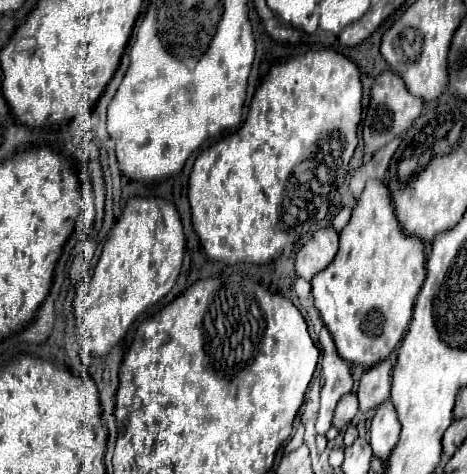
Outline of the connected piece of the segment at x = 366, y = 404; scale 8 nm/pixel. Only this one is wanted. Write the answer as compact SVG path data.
M384 360L372 368L368 368L360 378L358 388L358 400L360 410L376 410L378 404L386 402L390 398L390 386L392 386L392 362Z

